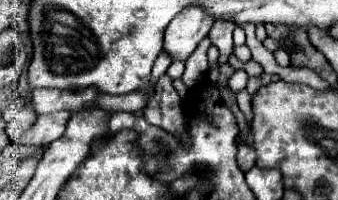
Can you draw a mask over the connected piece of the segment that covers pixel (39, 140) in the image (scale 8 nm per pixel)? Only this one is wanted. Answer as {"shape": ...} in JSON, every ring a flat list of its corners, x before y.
{"shape":[[68,111,40,115,38,121,22,135,22,145,50,145,64,133,68,119,70,119]]}

